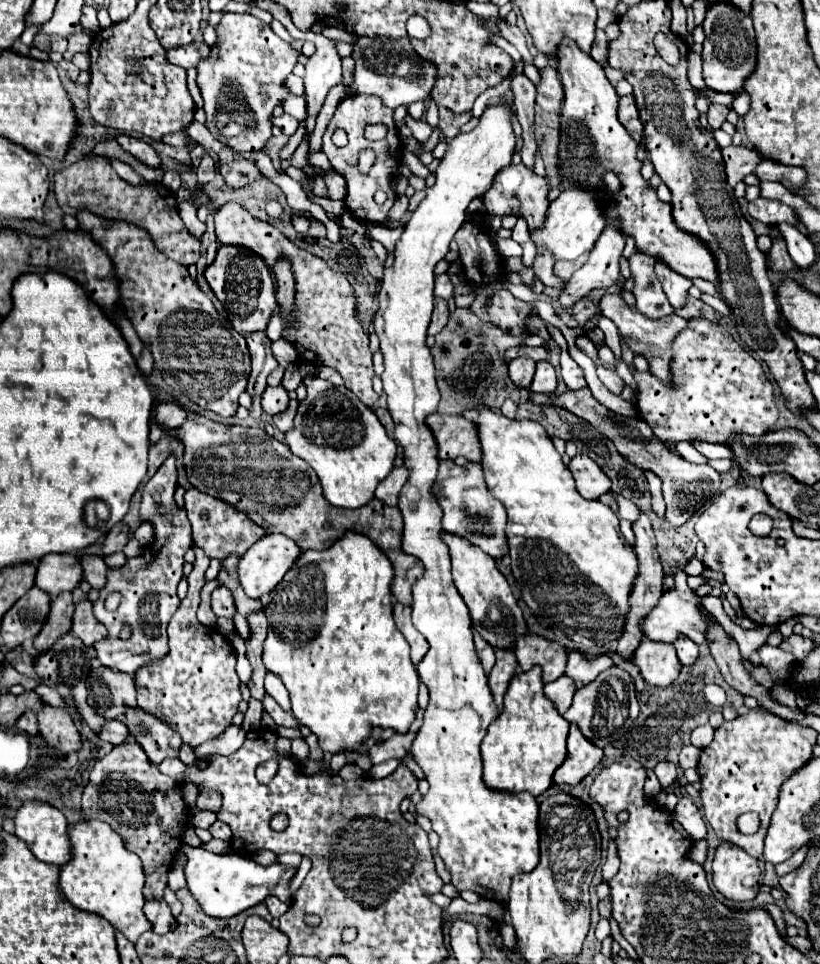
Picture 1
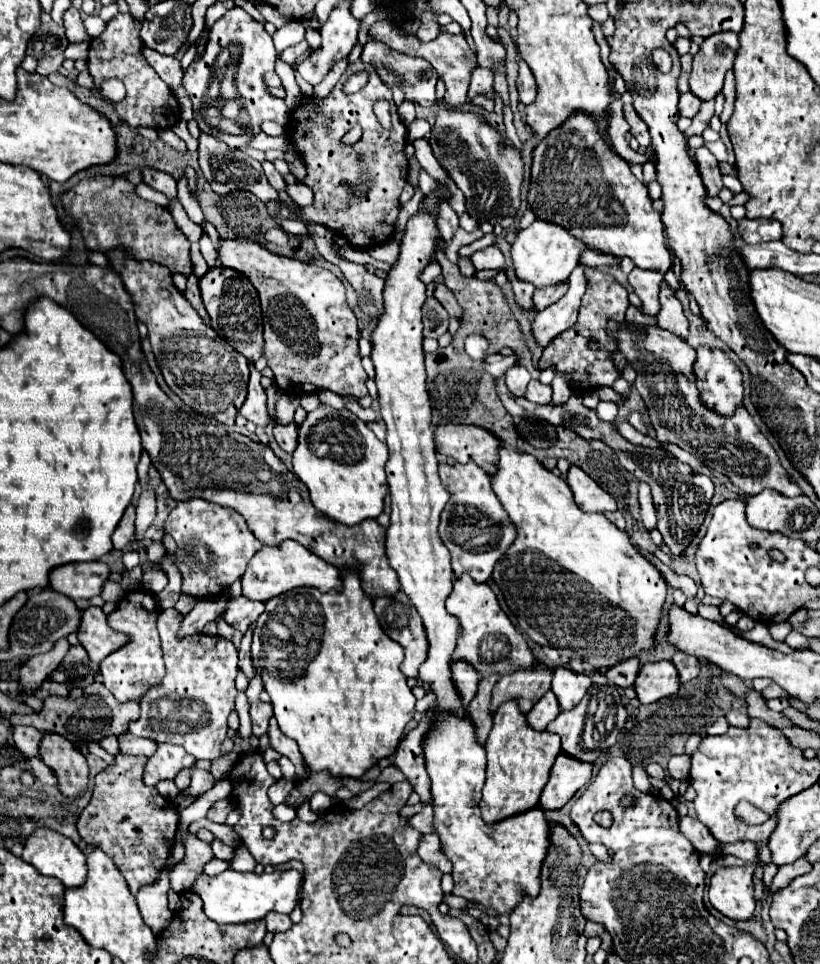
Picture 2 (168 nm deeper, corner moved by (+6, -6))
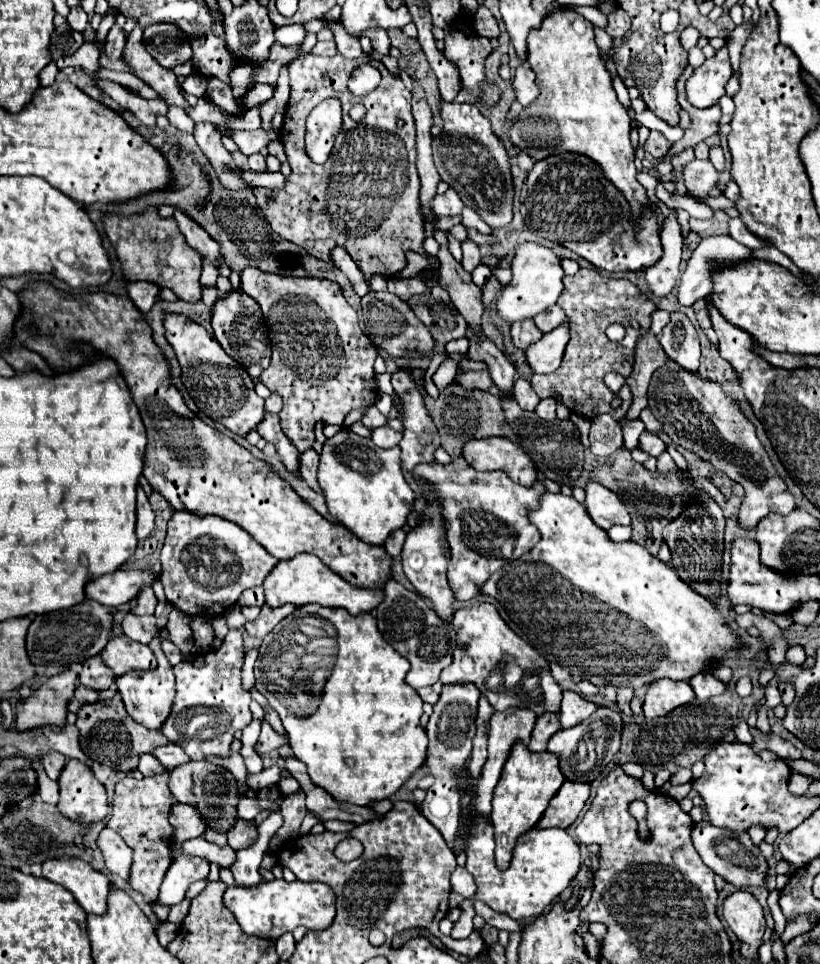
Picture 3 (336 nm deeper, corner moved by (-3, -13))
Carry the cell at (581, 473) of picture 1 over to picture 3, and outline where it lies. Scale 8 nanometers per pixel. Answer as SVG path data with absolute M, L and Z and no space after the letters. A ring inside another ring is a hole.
M589 482L585 486L587 498L585 498L585 508L591 516L591 520L599 528L611 528L615 524L631 524L627 508L621 504L619 496L605 486L597 482Z

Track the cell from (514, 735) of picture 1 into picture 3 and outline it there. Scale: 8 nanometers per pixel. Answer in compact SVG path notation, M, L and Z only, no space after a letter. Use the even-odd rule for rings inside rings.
M515 744L509 752L509 760L501 772L501 780L495 786L491 822L495 828L495 860L499 868L507 868L511 860L511 850L517 836L531 830L543 816L549 800L557 794L565 776L561 776L559 760L551 752L529 752L525 744Z

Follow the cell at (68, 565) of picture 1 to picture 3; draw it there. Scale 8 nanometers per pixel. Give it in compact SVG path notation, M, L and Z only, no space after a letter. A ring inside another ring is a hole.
M117 570L97 580L87 582L85 598L95 600L107 608L117 608L139 594L143 584L153 584L155 574L151 570Z

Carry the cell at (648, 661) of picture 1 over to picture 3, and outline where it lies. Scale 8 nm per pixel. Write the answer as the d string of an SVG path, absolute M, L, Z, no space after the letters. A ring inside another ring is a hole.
M661 678L655 684L649 684L645 702L643 702L643 714L649 720L657 718L657 716L665 716L673 708L689 704L693 698L695 698L695 694L693 694L693 688L689 686L689 682Z

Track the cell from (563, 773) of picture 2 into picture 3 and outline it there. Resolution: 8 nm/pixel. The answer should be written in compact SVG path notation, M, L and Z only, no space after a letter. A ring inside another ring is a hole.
M565 780L559 792L551 798L549 808L537 822L537 828L555 828L555 826L569 828L577 820L587 798L589 798L589 784Z

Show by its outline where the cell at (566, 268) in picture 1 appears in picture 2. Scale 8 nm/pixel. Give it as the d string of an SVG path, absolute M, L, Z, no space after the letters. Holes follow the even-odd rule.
M566 283L558 285L558 287L548 287L548 289L536 289L536 291L534 291L534 307L536 307L538 311L542 311L542 309L546 309L548 305L556 303L566 291L568 291L568 285L566 285Z

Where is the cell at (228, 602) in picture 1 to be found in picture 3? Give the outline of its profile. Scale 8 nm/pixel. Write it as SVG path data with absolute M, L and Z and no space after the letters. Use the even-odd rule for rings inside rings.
M283 604L279 608L267 608L263 606L261 608L261 614L253 620L253 622L247 622L245 624L245 632L249 636L257 636L257 638L263 638L267 636L287 614L291 614L295 610L293 604Z

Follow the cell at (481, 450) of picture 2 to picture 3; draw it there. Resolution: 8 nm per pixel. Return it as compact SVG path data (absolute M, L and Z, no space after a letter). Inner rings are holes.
M507 438L469 440L463 446L461 456L475 470L503 470L513 482L531 486L537 478L531 458Z

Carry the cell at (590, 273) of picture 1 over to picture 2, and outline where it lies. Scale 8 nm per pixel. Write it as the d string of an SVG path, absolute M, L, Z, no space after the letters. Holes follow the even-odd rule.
M578 265L570 279L568 279L568 293L556 301L554 305L550 305L548 309L540 311L534 321L532 321L532 335L536 339L536 343L544 349L554 337L558 337L562 331L570 329L576 323L576 315L578 315L578 307L580 307L580 299L586 291L586 281L584 281L584 273L582 269L586 269L584 265Z

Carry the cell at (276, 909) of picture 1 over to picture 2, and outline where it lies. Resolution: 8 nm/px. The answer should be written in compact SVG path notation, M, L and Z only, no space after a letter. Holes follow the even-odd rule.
M268 913L268 917L264 921L266 921L266 929L270 933L282 933L282 931L292 927L290 917L284 917L282 913Z

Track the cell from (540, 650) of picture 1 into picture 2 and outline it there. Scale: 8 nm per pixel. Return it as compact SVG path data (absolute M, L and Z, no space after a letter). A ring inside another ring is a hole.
M536 665L536 669L520 669L520 673L510 673L500 677L492 691L490 713L494 715L504 701L516 701L520 713L526 715L550 689L550 681L552 681L552 671L544 665Z

